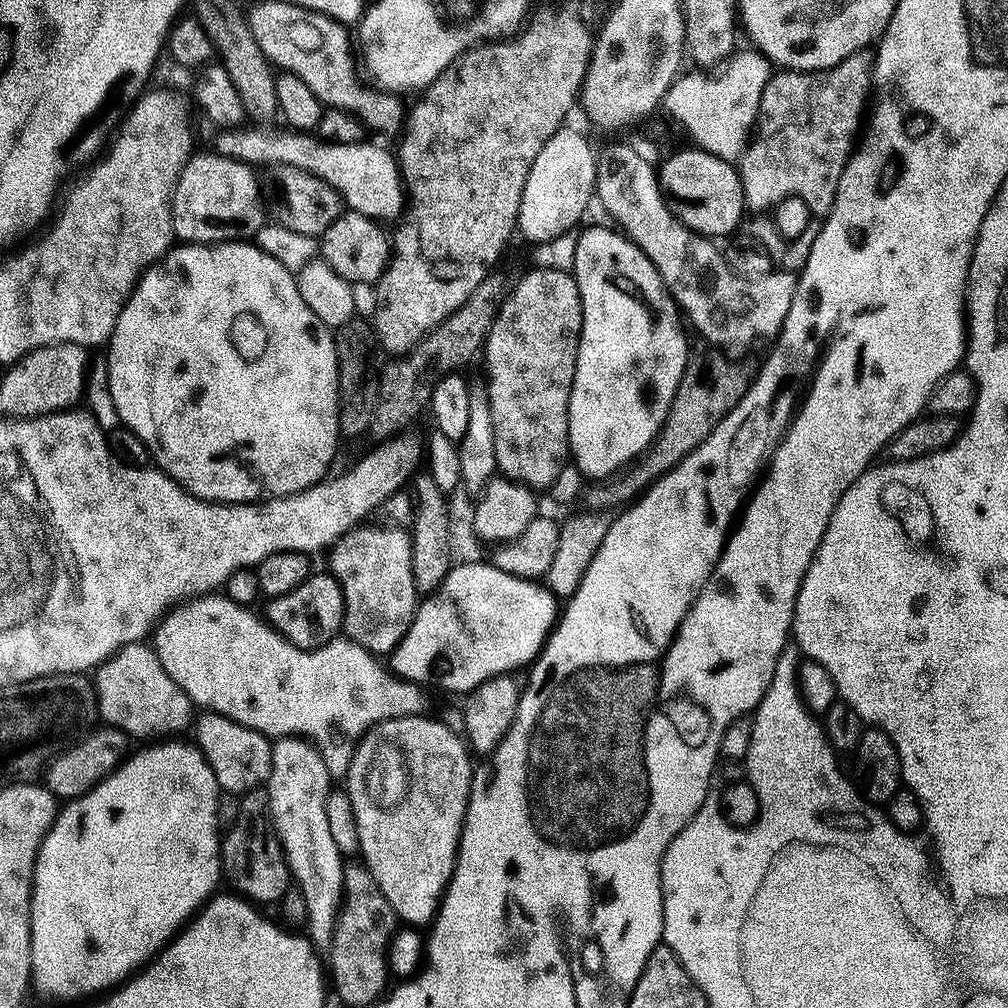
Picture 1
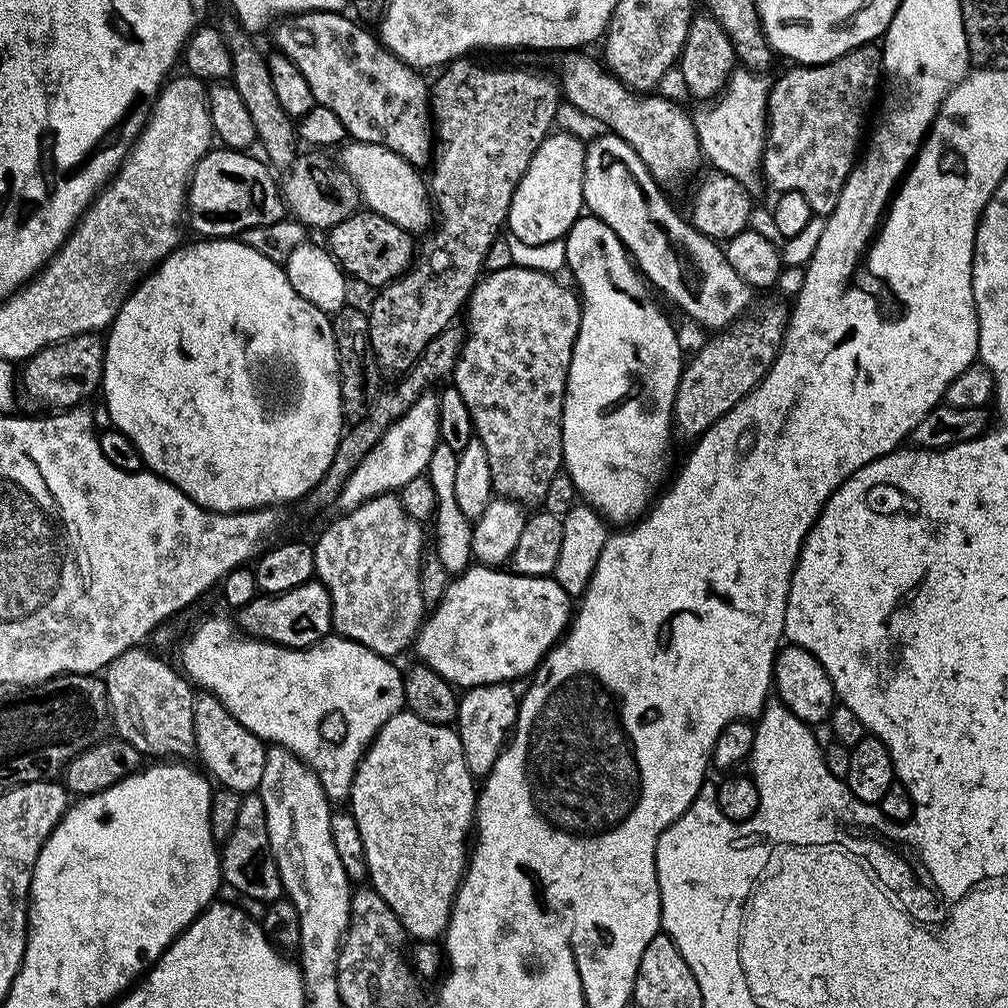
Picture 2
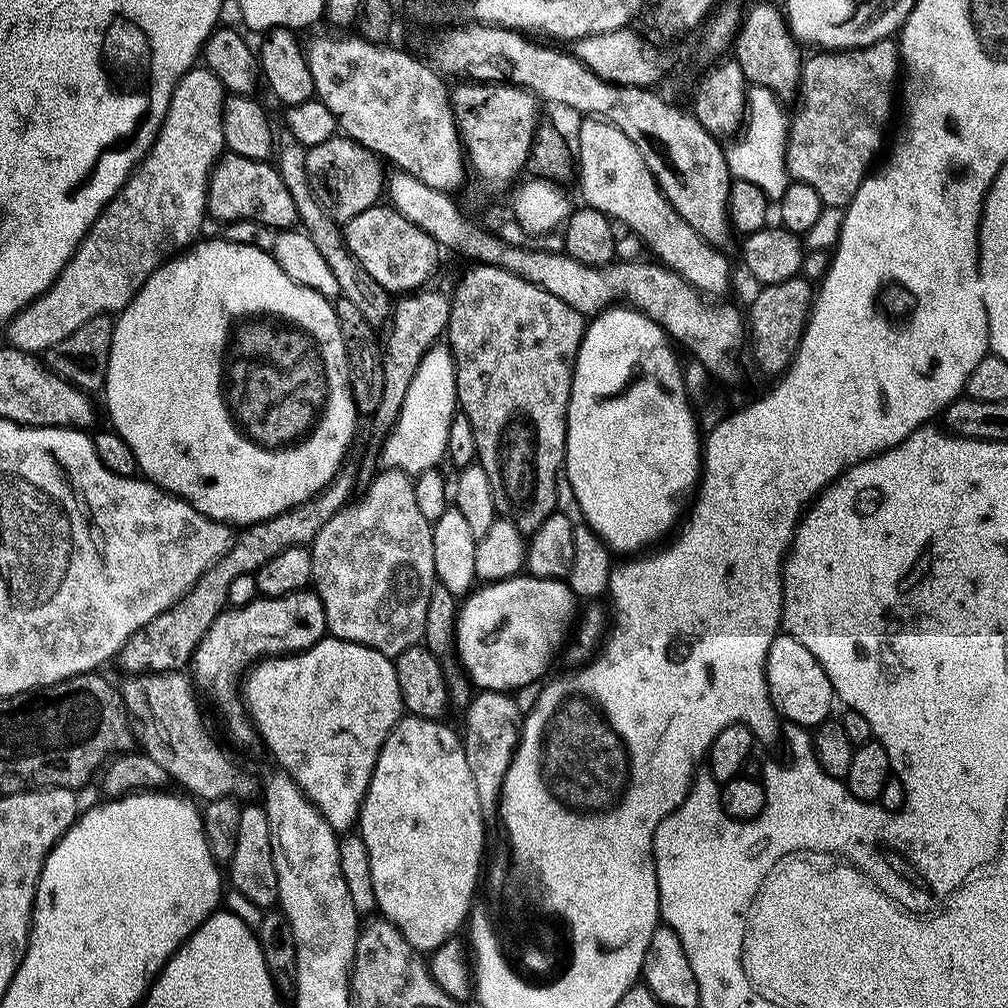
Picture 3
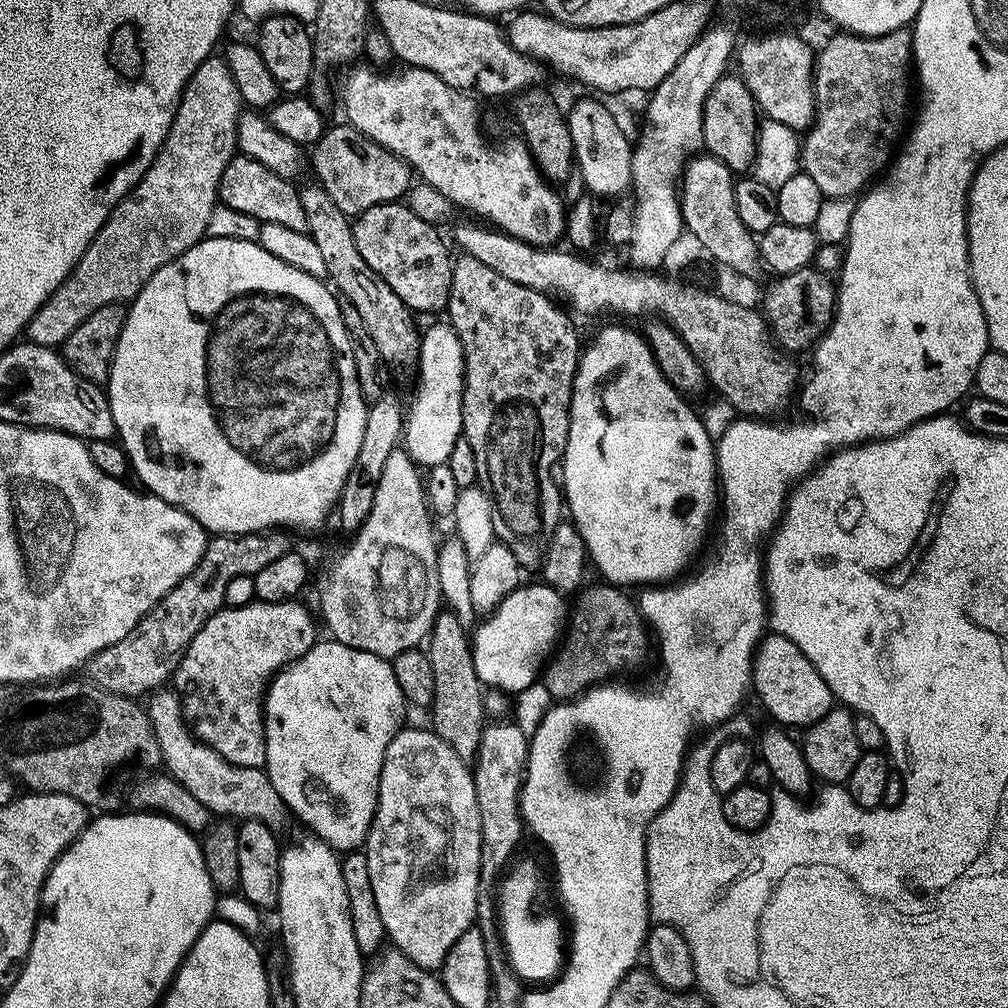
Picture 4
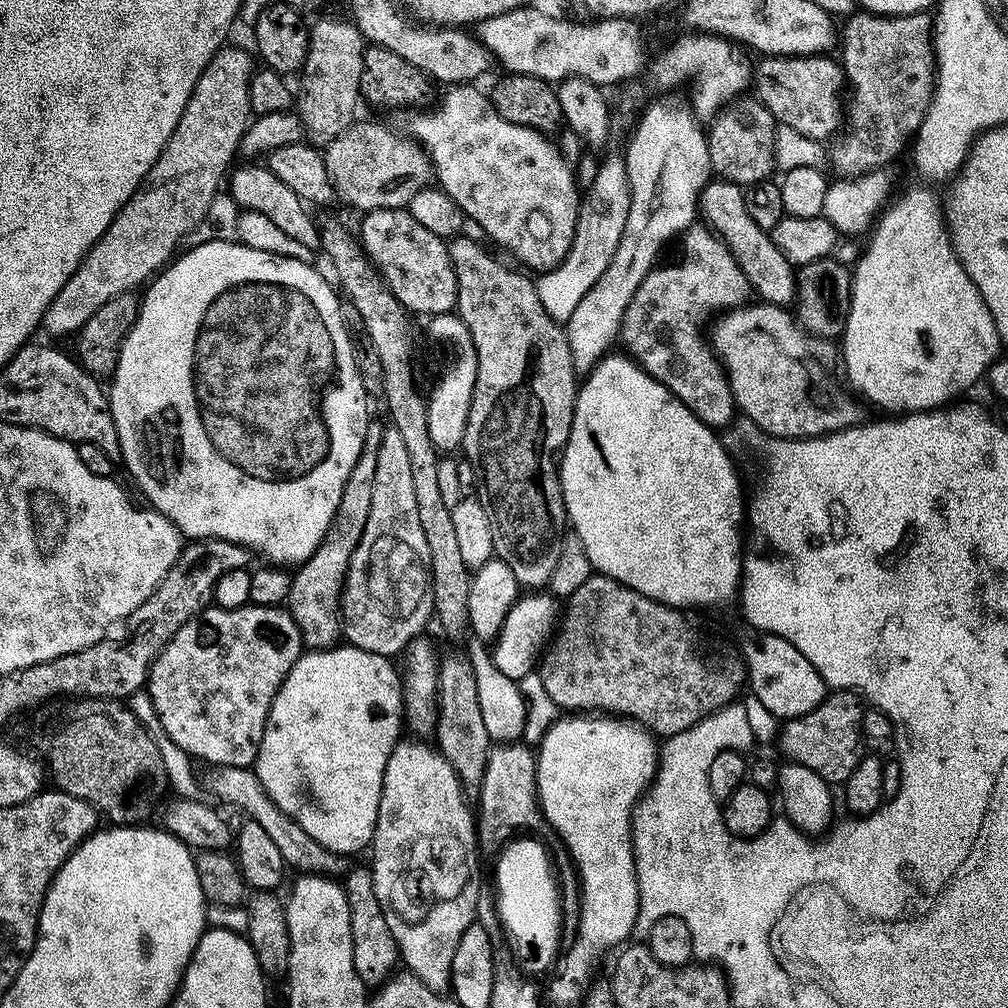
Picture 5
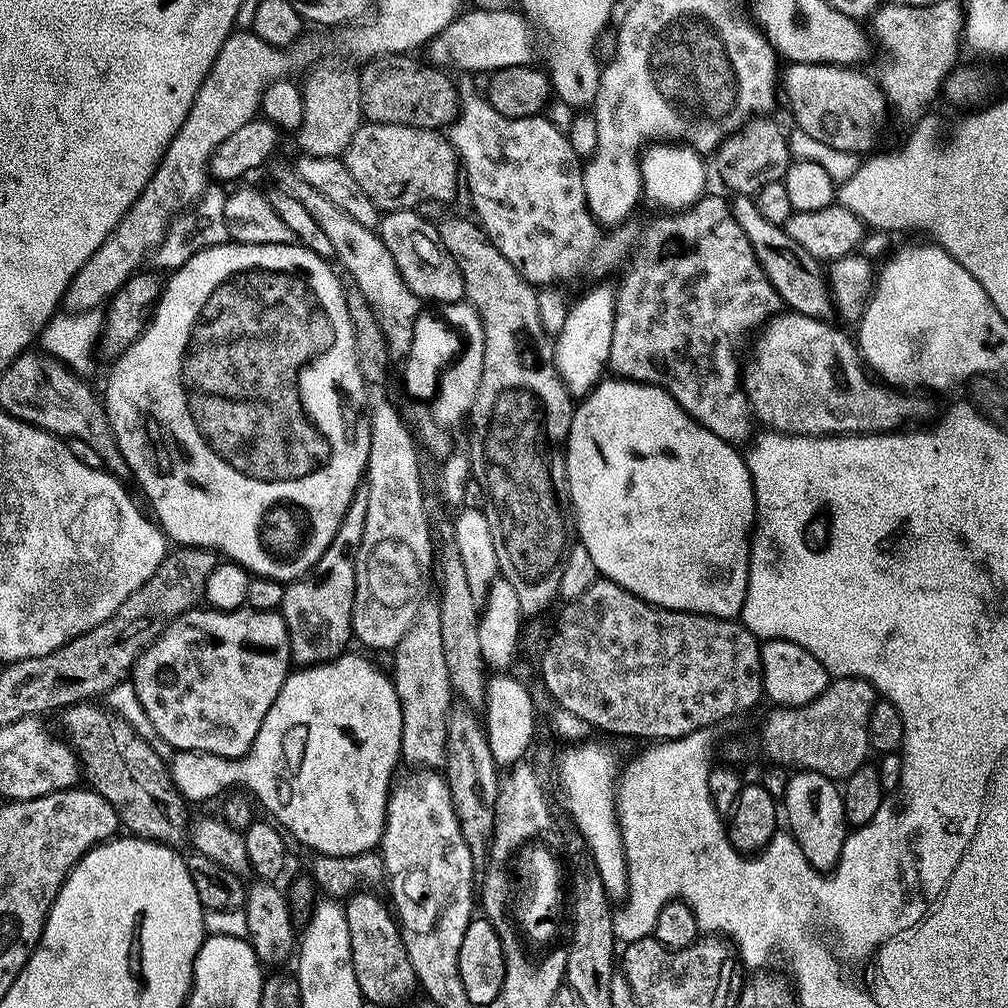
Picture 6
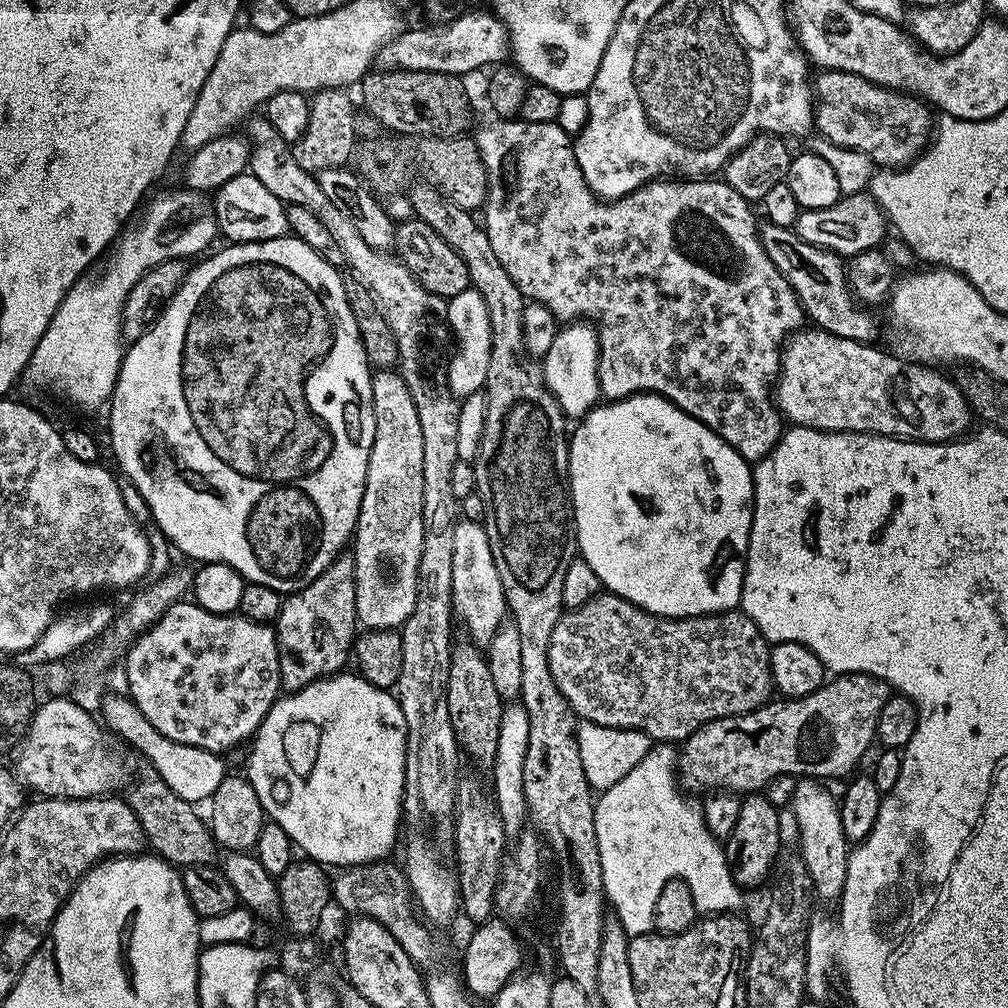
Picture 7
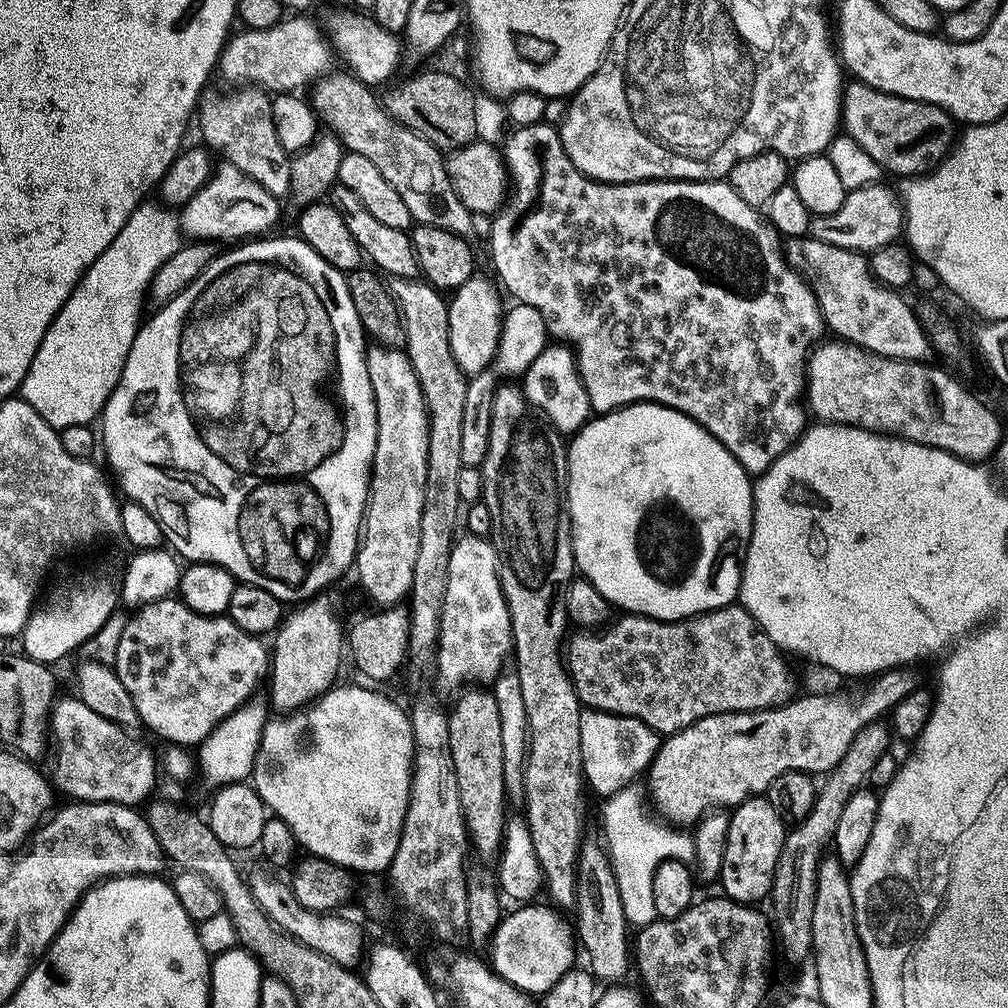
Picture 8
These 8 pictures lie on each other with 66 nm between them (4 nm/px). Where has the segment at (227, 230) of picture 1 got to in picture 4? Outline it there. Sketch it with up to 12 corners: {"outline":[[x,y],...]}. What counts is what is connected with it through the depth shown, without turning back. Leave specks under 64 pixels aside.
{"outline":[[235,155],[219,203],[260,224],[307,232],[297,185]]}

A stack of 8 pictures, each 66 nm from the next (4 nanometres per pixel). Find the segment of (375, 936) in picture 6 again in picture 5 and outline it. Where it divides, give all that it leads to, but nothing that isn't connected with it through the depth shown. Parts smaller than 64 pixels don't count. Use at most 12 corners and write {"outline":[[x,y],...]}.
{"outline":[[369,867],[344,878],[355,972],[368,988],[395,971],[399,952]]}

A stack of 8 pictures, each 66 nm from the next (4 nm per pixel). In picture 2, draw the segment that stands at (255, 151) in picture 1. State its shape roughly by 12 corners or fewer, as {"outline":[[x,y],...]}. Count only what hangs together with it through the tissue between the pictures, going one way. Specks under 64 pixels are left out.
{"outline":[[345,143],[339,167],[363,207],[413,234],[433,227],[417,165],[386,146]]}

